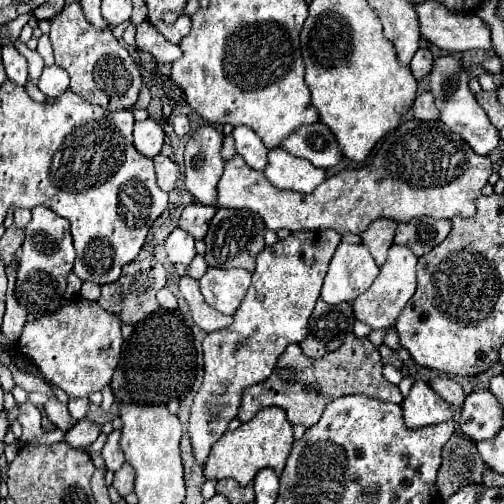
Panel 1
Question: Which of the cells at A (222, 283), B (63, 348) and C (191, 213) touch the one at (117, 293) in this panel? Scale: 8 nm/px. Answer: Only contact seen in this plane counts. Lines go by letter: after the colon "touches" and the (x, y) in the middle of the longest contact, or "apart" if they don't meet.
A: apart
B: touches (109, 311)
C: apart

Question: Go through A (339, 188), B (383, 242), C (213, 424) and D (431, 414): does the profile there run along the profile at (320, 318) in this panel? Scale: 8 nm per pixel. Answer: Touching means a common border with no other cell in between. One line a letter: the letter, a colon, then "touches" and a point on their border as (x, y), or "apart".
A: apart
B: apart
C: touches (308, 320)
D: apart

